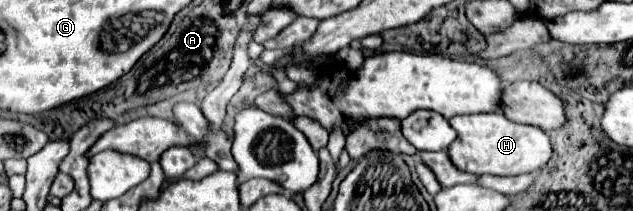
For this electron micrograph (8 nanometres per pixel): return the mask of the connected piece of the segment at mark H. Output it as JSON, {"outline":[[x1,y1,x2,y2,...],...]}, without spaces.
{"outline":[[502,112,494,114,468,114,450,118,458,138,450,144,448,156,456,168,470,174,494,174,494,176,516,176,540,170,552,156,550,138,544,130,528,124,508,120]]}

